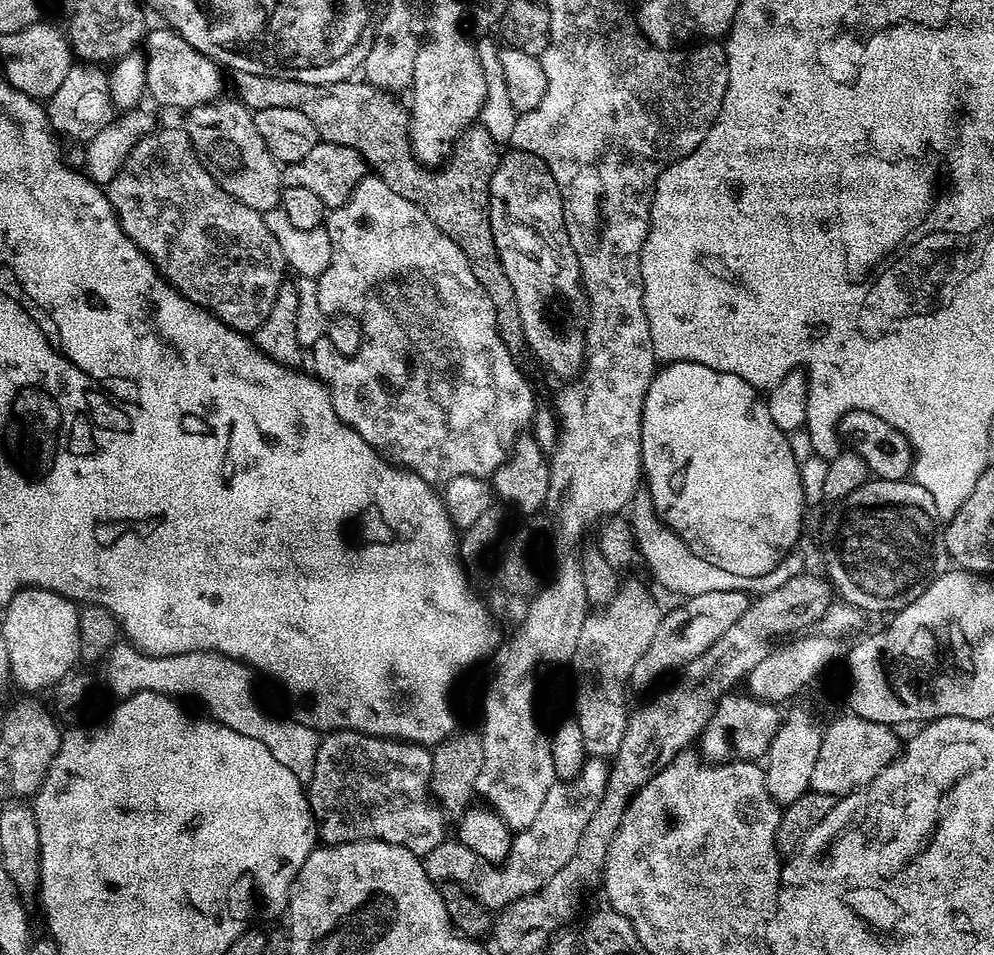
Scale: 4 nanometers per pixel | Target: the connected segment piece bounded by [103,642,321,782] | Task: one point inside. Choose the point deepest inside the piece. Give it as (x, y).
(227, 687)

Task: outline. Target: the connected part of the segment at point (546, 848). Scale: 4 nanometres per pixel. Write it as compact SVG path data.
M588 758L575 780L557 782L550 794L546 794L546 802L542 802L538 818L513 835L510 854L499 866L487 863L484 857L474 854L474 850L461 844L459 839L448 838L430 855L423 857L426 874L437 882L463 884L466 891L489 910L509 908L523 896L534 894L543 884L550 882L550 878L554 878L554 874L558 874L570 858L574 858L578 841L582 839L582 830L586 830L586 822L590 822L608 784L610 770L603 764L601 759Z

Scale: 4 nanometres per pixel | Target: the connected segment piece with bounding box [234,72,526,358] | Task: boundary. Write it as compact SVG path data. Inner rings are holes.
M237 72L235 73L234 79L236 79L236 92L235 95L238 97L241 104L244 105L245 108L251 110L252 112L257 112L258 110L270 110L270 106L286 106L286 110L302 110L302 114L306 114L306 118L310 118L310 122L314 122L314 130L318 130L318 134L320 135L321 141L326 144L337 144L338 146L350 146L354 150L358 150L358 154L362 154L364 156L364 161L368 165L369 169L375 175L379 176L381 180L386 182L386 186L390 186L390 190L394 190L394 194L402 194L402 198L406 198L406 202L414 202L414 206L418 206L423 210L433 222L438 226L438 230L442 230L442 234L446 234L451 238L451 240L457 244L458 247L462 250L462 254L466 254L466 258L472 264L472 269L474 270L474 278L478 278L478 286L482 286L482 290L486 290L486 294L490 298L490 302L494 302L494 314L496 315L496 325L498 326L498 330L500 331L500 337L502 338L502 342L508 349L510 350L510 354L514 357L520 358L525 355L526 345L524 342L524 331L522 330L522 318L518 314L518 298L514 298L514 286L510 286L510 278L506 278L506 270L502 266L502 262L500 261L500 251L496 249L496 239L492 237L492 230L494 227L494 221L488 217L488 204L490 205L490 193L488 187L490 186L490 182L492 181L492 172L496 169L496 165L500 162L500 157L502 155L501 149L499 148L497 141L492 139L492 135L489 134L488 129L483 126L472 126L468 128L466 132L464 132L462 136L463 142L465 144L461 146L460 152L460 168L464 172L472 171L469 176L463 176L462 173L459 172L458 169L452 168L449 172L444 172L439 176L436 170L429 170L423 164L417 160L415 154L412 152L412 142L409 136L409 109L407 107L404 108L399 104L396 100L391 100L389 93L387 91L381 90L376 87L374 84L370 84L367 82L359 82L360 84L355 84L355 79L349 78L347 80L339 80L338 82L334 82L333 84L322 84L313 82L311 79L305 78L302 82L294 82L290 78L270 78L266 74L246 74L245 72Z

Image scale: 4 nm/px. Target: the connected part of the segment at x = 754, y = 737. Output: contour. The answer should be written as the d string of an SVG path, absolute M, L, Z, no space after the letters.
M751 694L746 700L721 698L706 730L700 735L698 752L709 764L727 764L729 760L759 761L765 755L782 723L782 712L775 703L756 699Z

